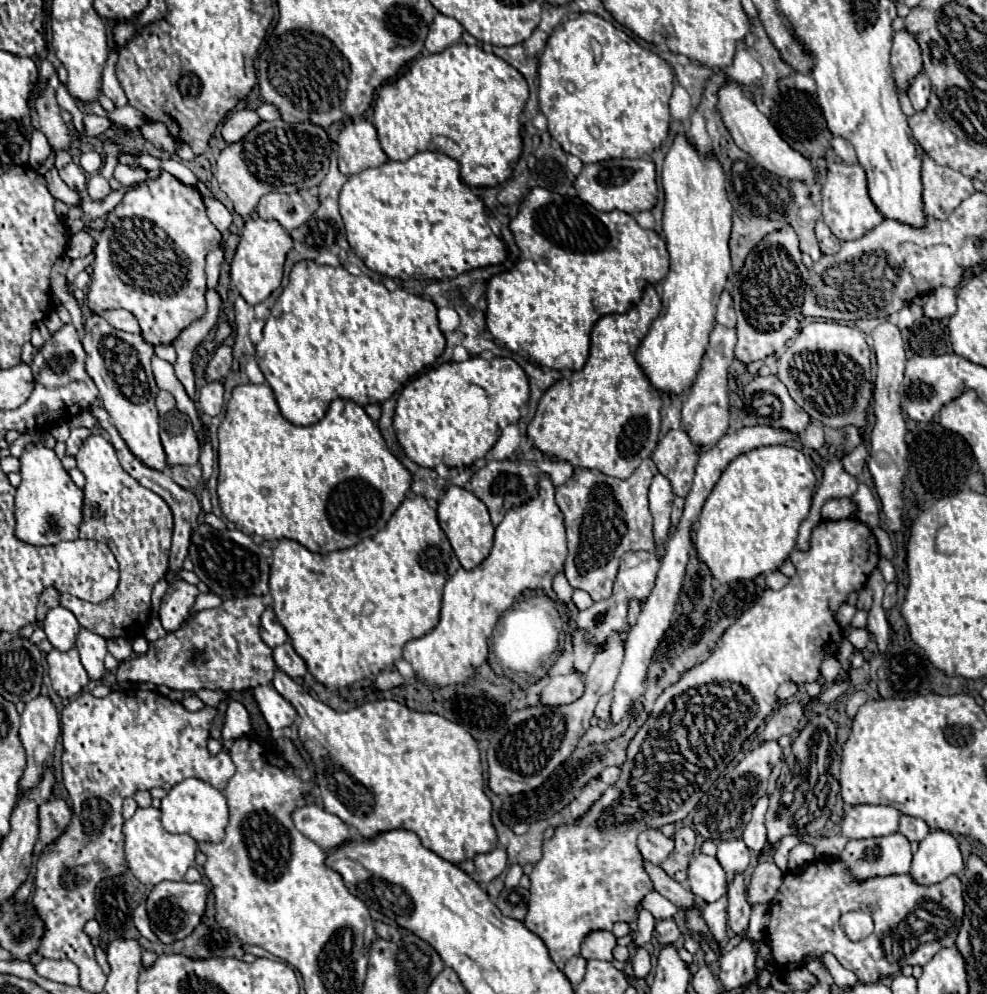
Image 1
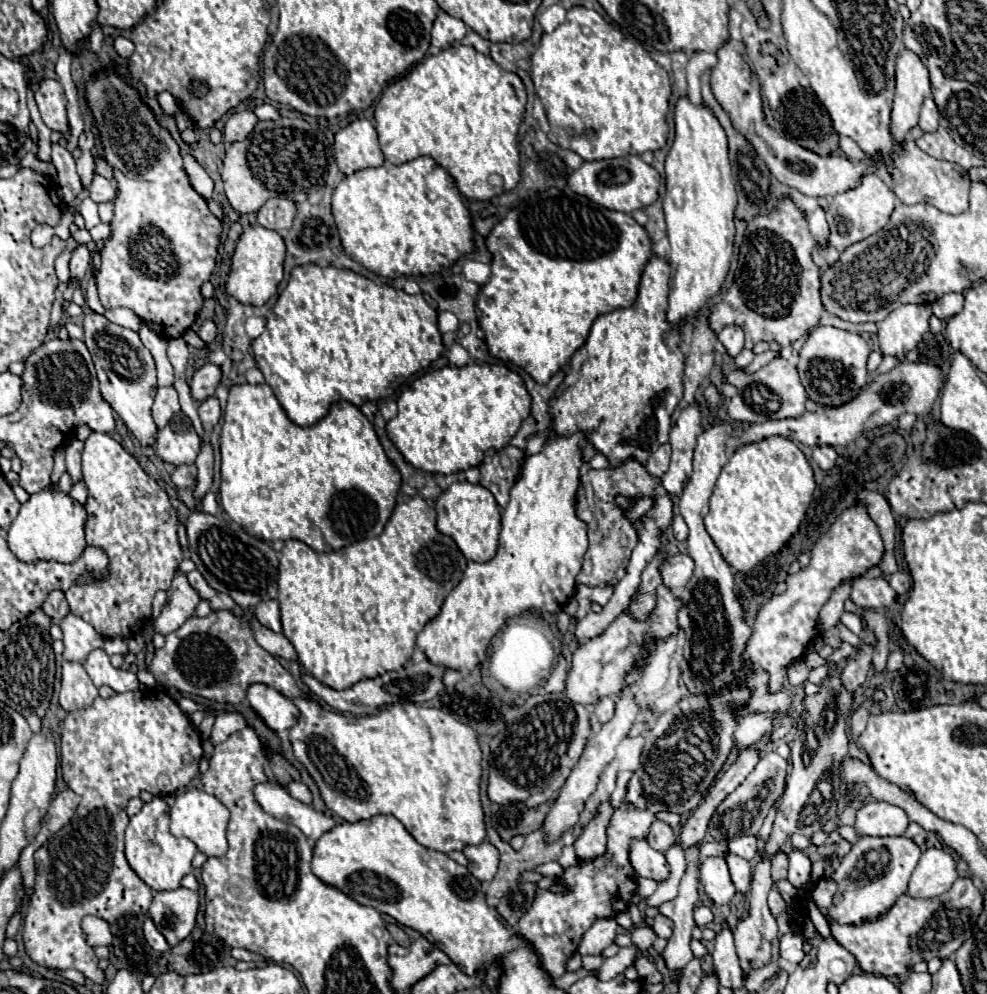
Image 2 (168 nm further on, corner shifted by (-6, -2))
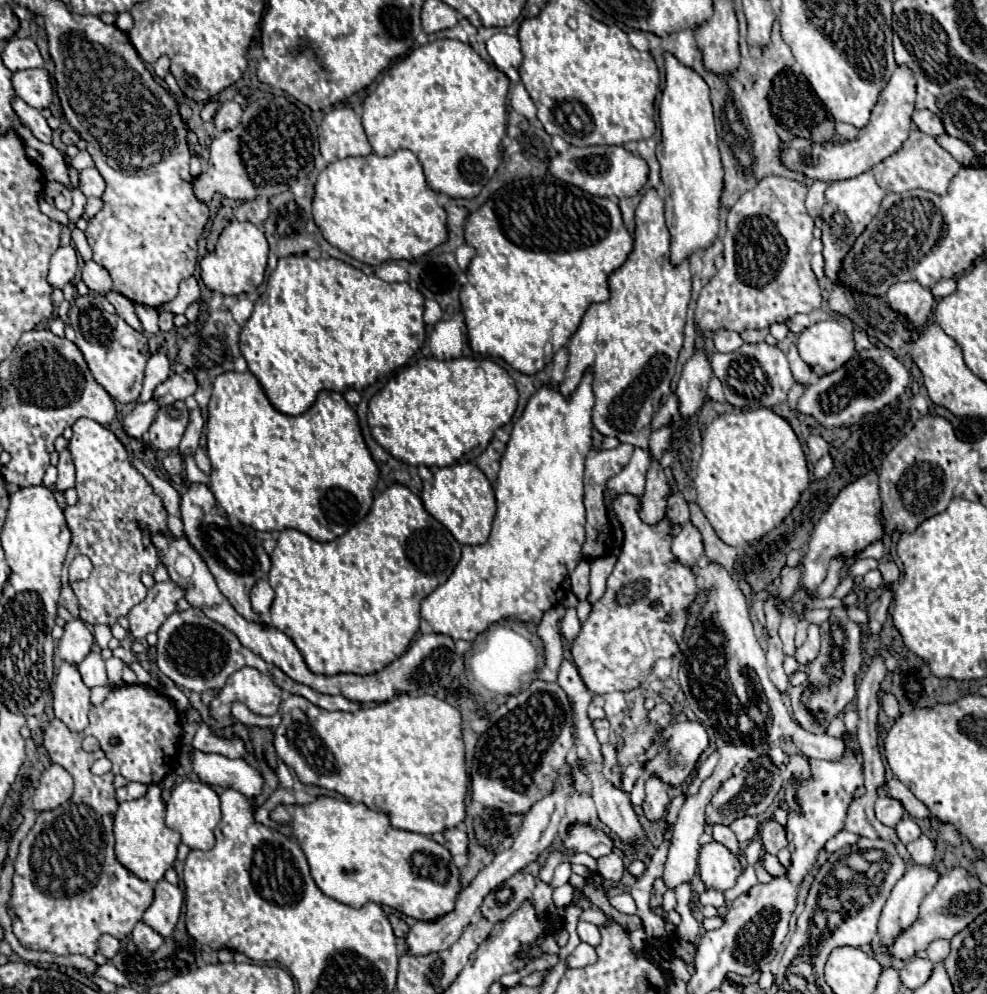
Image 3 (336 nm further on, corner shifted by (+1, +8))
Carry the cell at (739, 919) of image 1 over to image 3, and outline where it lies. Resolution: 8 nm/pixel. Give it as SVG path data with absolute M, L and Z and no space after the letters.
M716 824L716 826L714 826L714 840L716 840L716 842L720 842L720 844L724 844L732 854L740 856L738 840L736 840L734 832L732 832L728 826L720 826L720 824Z

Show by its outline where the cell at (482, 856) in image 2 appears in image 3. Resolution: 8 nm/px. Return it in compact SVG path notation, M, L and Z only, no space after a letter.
M444 830L444 838L446 838L446 848L452 854L468 854L468 834L464 830Z

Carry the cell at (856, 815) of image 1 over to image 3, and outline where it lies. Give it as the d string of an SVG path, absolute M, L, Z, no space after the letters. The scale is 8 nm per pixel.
M878 796L876 804L874 804L874 812L876 818L884 824L884 826L896 826L904 814L904 808L900 806L900 802L896 802L894 798L888 796Z

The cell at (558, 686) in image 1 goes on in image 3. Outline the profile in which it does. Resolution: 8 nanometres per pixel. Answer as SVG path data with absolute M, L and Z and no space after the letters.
M632 494L614 500L614 510L624 528L624 546L614 572L608 576L606 594L592 606L592 614L570 650L582 682L594 694L634 690L658 658L674 656L682 640L688 604L696 598L694 574L670 552L668 520L648 526L638 518L638 506L638 496Z

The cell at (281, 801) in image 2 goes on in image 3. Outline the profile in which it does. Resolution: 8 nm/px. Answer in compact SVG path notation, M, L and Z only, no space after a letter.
M194 750L192 770L198 778L212 786L228 786L238 790L248 798L258 798L262 794L262 774L246 760L230 760L222 754L202 754Z

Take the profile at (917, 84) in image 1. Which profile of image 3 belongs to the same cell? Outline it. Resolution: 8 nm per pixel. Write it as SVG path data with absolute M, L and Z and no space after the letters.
M916 110L914 116L912 116L914 124L928 136L938 136L938 134L944 134L944 126L942 126L942 120L930 112L930 110Z

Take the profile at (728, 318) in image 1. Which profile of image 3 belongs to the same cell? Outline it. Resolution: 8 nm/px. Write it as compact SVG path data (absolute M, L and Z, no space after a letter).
M716 330L714 332L714 346L718 352L734 352L742 344L744 344L744 340L736 332L730 332L730 330Z

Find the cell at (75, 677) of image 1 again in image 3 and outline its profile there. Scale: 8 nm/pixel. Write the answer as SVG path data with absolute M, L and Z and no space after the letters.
M62 662L52 684L54 714L72 732L82 732L88 726L90 708L90 688L84 686L76 664Z

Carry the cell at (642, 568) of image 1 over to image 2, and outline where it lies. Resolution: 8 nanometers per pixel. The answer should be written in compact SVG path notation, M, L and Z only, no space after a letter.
M689 554L669 556L663 564L663 584L667 584L667 588L683 588L693 576L693 568L695 564Z

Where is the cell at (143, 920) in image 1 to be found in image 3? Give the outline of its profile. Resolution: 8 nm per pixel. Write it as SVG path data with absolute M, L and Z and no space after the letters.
M140 920L140 922L134 926L132 938L134 938L134 942L136 942L140 948L148 948L148 950L156 950L156 948L160 948L162 942L164 942L164 938L162 938L158 932L154 932L144 920Z

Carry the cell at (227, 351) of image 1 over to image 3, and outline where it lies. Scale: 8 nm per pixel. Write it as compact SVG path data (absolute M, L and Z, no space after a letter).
M184 370L184 372L174 372L170 374L170 378L166 382L162 382L156 390L154 390L154 398L160 402L160 406L164 404L172 404L176 400L186 400L188 396L192 396L198 388L196 378L192 378L192 372Z

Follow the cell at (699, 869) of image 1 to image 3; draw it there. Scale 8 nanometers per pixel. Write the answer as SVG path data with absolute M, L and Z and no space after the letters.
M718 842L704 844L698 858L700 878L708 888L716 888L720 892L732 888L736 884L736 878L742 872L742 866L736 856L728 852L726 846L720 846Z

